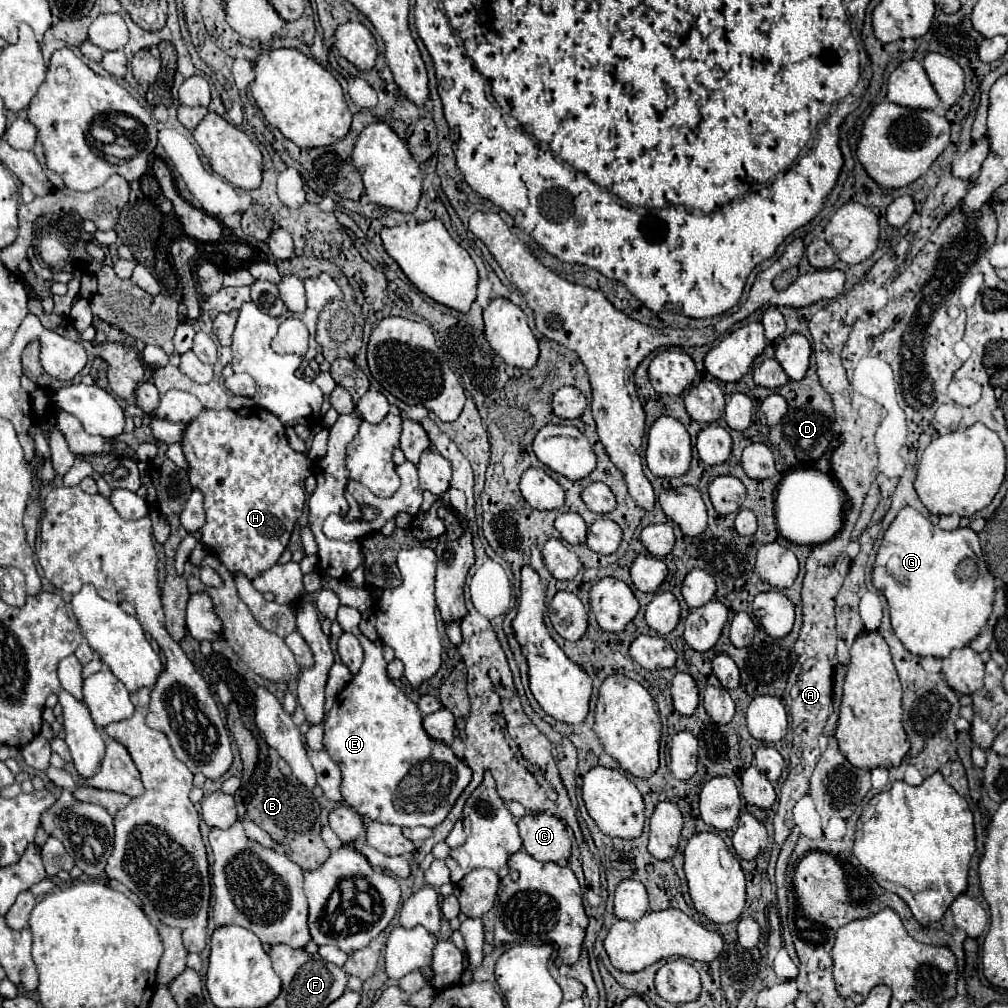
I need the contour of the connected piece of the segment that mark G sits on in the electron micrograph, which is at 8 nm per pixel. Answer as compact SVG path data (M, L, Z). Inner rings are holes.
M913 507L901 509L895 521L885 531L885 537L881 541L875 559L873 585L887 597L891 611L891 625L899 641L905 645L905 649L909 649L919 657L931 655L943 659L953 649L969 645L981 633L981 627L987 623L995 599L993 575L989 573L983 561L977 533L971 527L943 531Z

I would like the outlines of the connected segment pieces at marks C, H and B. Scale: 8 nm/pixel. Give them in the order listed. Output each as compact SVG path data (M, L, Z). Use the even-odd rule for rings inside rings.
M551 813L525 815L517 821L519 833L523 837L523 847L537 861L563 863L571 855L571 839L561 823Z
M261 407L245 409L203 409L189 425L181 441L183 453L189 461L189 481L201 489L205 497L207 523L201 527L201 543L231 571L241 571L249 579L273 567L285 551L289 535L303 511L305 491L301 481L311 475L311 461L291 449L285 437L285 425L273 413Z
M237 703L229 705L227 727L233 739L237 741L241 761L243 761L243 771L245 771L245 777L241 777L241 787L233 795L237 809L239 809L239 819L251 819L261 829L265 829L281 845L287 857L295 861L299 867L303 867L305 871L313 871L321 867L331 855L331 851L321 839L319 805L313 793L300 784L295 777L281 775L281 771L277 769L279 755L275 751L269 751L267 761L259 761L259 745L255 737L251 735L251 731L245 729L245 725L241 723Z

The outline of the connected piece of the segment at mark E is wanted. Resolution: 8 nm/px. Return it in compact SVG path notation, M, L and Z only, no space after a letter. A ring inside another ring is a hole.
M341 605L337 623L353 633L365 653L363 665L337 695L325 721L325 747L341 765L341 793L365 819L399 827L437 827L469 785L473 771L447 743L433 741L423 729L417 705L389 679L381 647L359 631L361 613Z

